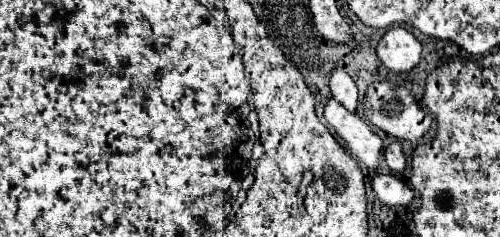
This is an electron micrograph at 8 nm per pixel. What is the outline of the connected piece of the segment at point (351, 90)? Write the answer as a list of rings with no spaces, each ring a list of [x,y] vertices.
[[[333,69],[331,71],[329,89],[331,89],[331,95],[341,105],[345,105],[349,111],[355,111],[357,109],[357,97],[359,97],[357,85],[353,83],[353,79],[343,69]]]

